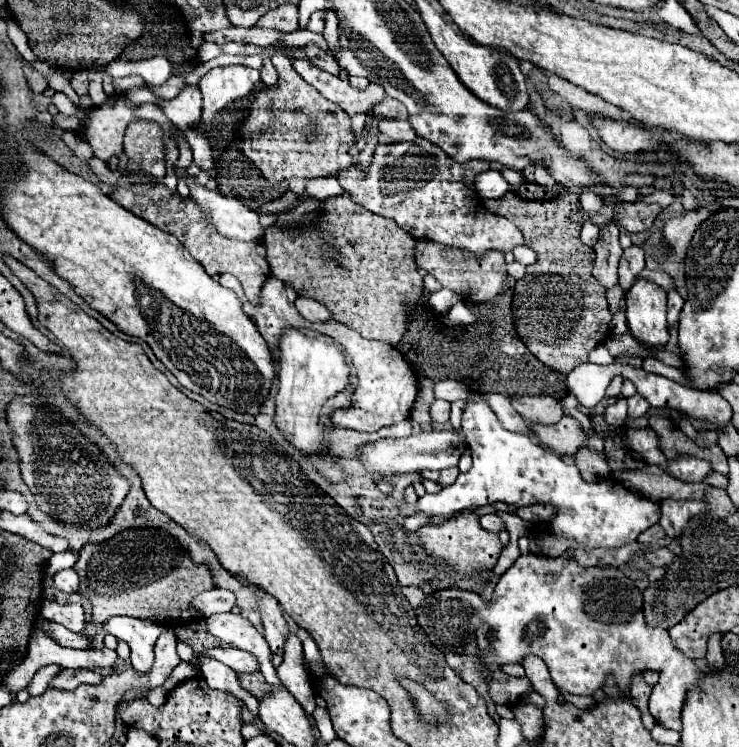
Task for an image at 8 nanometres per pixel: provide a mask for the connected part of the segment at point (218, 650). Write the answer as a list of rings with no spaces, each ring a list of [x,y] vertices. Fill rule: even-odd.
[[[215,647],[209,651],[209,657],[225,663],[227,667],[231,667],[237,673],[259,671],[259,661],[251,653],[235,649],[235,647]]]

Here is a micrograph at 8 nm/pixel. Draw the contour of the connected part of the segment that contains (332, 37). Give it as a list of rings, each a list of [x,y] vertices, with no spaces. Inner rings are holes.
[[[325,11],[325,39],[333,49],[337,47],[337,17],[333,11]]]

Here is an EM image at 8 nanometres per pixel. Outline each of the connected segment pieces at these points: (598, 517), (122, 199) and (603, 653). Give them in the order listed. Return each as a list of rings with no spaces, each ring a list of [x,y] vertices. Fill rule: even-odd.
[[[475,395],[467,401],[467,407],[463,411],[463,433],[473,455],[471,471],[461,473],[453,485],[443,487],[437,495],[427,493],[425,497],[419,497],[415,505],[401,505],[399,511],[403,515],[423,511],[435,517],[449,517],[457,511],[485,507],[495,501],[503,501],[513,507],[551,503],[559,509],[559,513],[551,521],[553,525],[549,527],[549,533],[557,537],[573,537],[585,549],[593,549],[623,547],[635,541],[635,535],[643,533],[657,521],[665,529],[665,533],[675,539],[691,517],[701,515],[705,511],[703,501],[671,501],[661,503],[659,519],[657,501],[649,501],[641,495],[635,495],[631,489],[623,487],[617,481],[607,479],[601,483],[585,483],[579,471],[571,471],[571,465],[563,463],[553,451],[541,447],[525,435],[505,431],[483,395]]]
[[[163,183],[137,184],[129,189],[119,187],[113,193],[109,193],[109,197],[113,201],[117,201],[123,209],[131,211],[133,215],[137,215],[137,217],[153,223],[155,227],[175,235],[181,241],[181,245],[205,267],[205,271],[211,277],[219,275],[219,273],[235,275],[241,281],[247,299],[253,303],[259,301],[261,285],[269,277],[269,263],[267,263],[267,255],[265,255],[267,249],[265,249],[263,239],[259,239],[259,241],[237,241],[237,239],[229,239],[229,237],[219,235],[213,229],[213,225],[209,225],[209,221],[201,213],[199,205],[195,205],[191,199],[183,199],[177,191],[171,191]]]
[[[563,553],[559,557],[545,557],[545,555],[521,555],[499,579],[493,599],[487,605],[485,601],[477,599],[471,591],[461,589],[439,589],[425,597],[421,603],[419,613],[419,625],[425,629],[431,643],[435,643],[441,651],[451,649],[457,653],[471,653],[485,665],[493,665],[491,669],[499,669],[503,663],[519,663],[525,655],[533,653],[541,657],[551,673],[553,683],[569,691],[573,695],[593,695],[593,691],[601,689],[605,685],[605,677],[613,675],[619,689],[623,693],[629,691],[631,677],[637,673],[643,673],[647,669],[659,673],[659,683],[653,687],[653,693],[649,697],[649,709],[655,721],[667,729],[681,731],[681,709],[685,703],[685,693],[697,679],[703,679],[703,671],[695,665],[695,661],[689,661],[687,657],[681,657],[677,649],[673,649],[669,641],[669,633],[665,629],[653,629],[645,625],[643,619],[643,601],[641,591],[635,587],[635,583],[617,567],[581,567],[569,553]],[[481,623],[489,623],[491,631],[495,631],[495,639],[491,641],[491,651],[483,653],[477,649],[475,643],[475,631]]]

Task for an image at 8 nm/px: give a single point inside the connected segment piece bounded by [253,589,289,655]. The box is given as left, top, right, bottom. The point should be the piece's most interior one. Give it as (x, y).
(276, 631)

